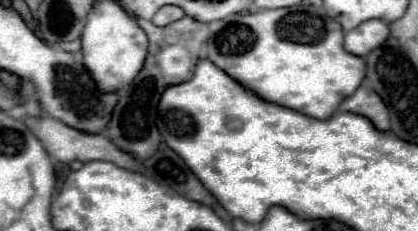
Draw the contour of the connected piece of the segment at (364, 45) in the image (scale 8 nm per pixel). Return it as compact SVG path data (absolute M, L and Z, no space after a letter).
M371 19L355 27L353 31L345 33L345 51L357 57L365 57L373 47L385 43L385 23L381 19Z

